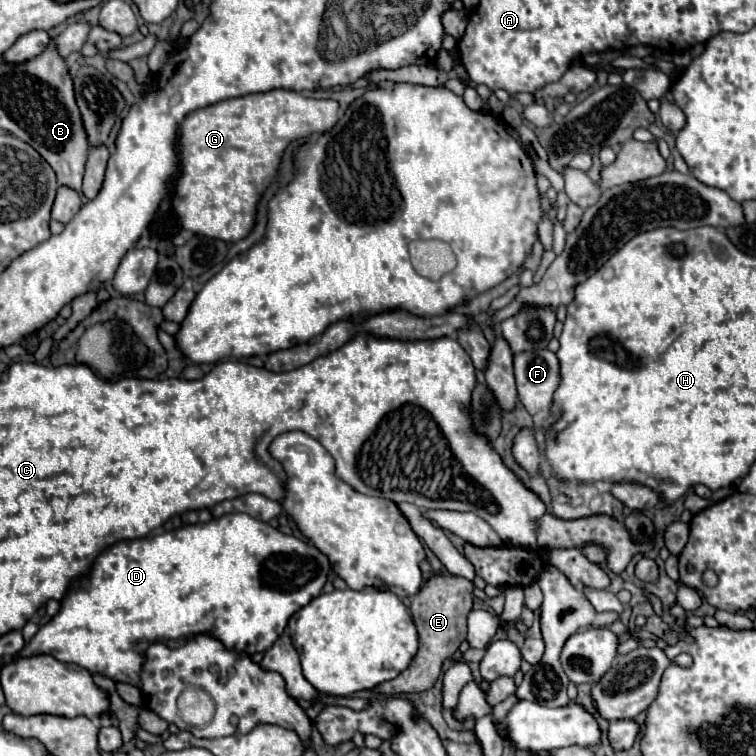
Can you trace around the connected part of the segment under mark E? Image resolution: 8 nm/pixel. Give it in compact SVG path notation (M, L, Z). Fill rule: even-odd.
M434 574L432 578L426 580L426 584L420 588L420 592L412 598L410 604L410 612L420 634L418 654L412 658L410 666L404 672L400 672L394 680L376 686L376 692L390 696L398 692L422 692L432 688L442 670L442 662L450 658L466 640L466 616L472 610L474 602L472 590L474 590L472 580L454 574Z

